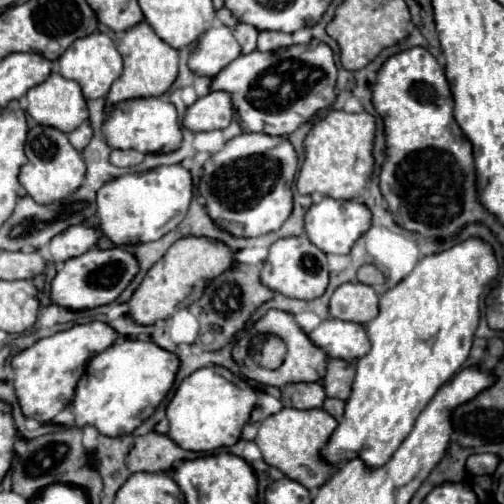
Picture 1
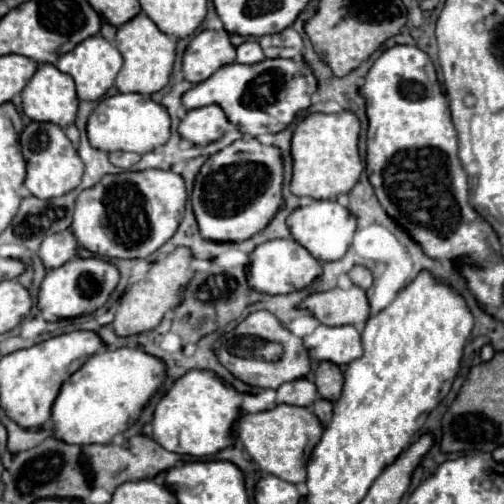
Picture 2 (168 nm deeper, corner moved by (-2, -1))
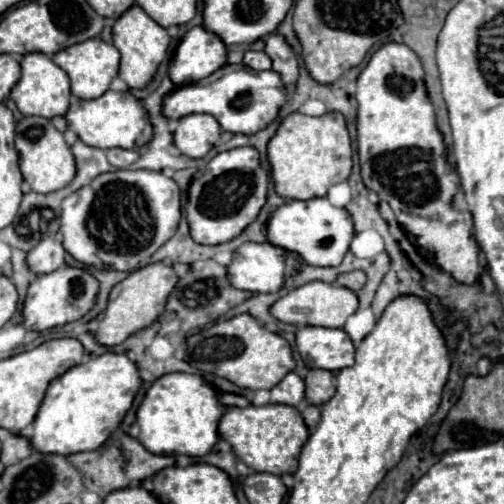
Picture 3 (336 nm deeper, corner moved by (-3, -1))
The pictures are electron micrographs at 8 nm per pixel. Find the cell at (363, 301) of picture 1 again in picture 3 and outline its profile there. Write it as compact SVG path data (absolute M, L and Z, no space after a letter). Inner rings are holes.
M312 281L302 287L292 289L286 297L272 305L272 315L284 323L292 325L320 325L320 327L344 327L346 319L358 309L358 297L354 291L342 285L328 285L322 281Z

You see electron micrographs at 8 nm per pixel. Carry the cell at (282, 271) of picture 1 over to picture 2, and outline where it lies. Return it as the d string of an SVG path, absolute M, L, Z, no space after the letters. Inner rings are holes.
M275 239L265 241L253 249L249 255L247 269L247 281L251 281L251 287L259 293L279 295L279 293L291 293L297 289L305 289L321 275L321 265L317 259L311 257L307 249L303 249L295 239Z

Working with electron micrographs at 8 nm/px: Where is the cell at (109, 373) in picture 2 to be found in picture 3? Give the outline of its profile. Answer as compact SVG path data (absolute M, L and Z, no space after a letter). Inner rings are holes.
M108 351L72 367L68 373L50 383L34 419L32 447L40 453L60 455L98 449L120 427L136 393L140 391L140 385L140 369L124 353Z

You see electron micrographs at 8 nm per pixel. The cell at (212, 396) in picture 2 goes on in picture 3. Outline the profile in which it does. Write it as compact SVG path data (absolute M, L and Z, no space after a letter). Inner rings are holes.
M168 373L162 375L142 399L136 423L140 425L138 441L152 453L168 453L168 455L188 455L188 457L204 457L212 451L212 447L220 441L218 423L226 411L226 405L220 401L220 391L214 389L210 383L206 383L200 375L192 373Z

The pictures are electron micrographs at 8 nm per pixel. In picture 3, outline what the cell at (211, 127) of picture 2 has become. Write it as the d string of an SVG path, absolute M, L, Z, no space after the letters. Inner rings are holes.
M194 113L180 119L174 131L174 145L182 155L202 159L210 147L218 141L220 123L208 113Z

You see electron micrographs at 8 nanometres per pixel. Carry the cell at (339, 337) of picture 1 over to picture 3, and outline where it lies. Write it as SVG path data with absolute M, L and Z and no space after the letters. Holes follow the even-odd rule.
M300 327L296 333L296 347L306 361L310 369L328 369L328 371L340 371L348 365L354 365L354 353L356 347L350 339L350 335L344 329L324 329L324 327Z

